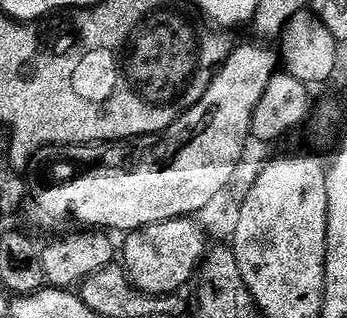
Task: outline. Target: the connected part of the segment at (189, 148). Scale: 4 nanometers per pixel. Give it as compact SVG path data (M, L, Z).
M251 43L232 48L217 68L207 93L160 136L165 147L161 151L152 148L149 161L153 167L145 166L145 171L137 171L137 175L109 175L109 183L101 183L101 191L109 187L109 195L101 195L101 203L93 203L93 199L85 203L85 195L77 195L77 191L65 195L65 212L73 207L81 215L81 225L89 229L130 233L156 223L196 216L215 193L228 188L241 163L245 142L250 142L255 107L267 83L279 71L278 56Z

